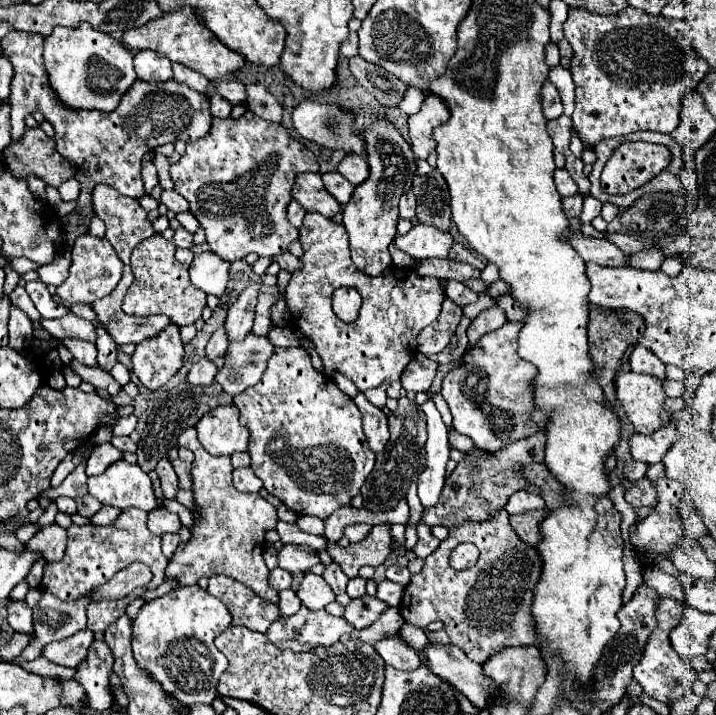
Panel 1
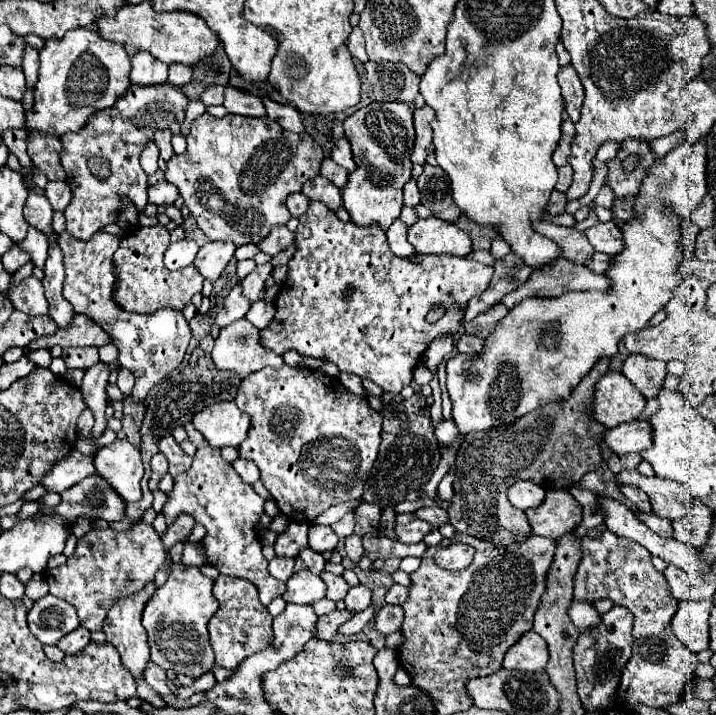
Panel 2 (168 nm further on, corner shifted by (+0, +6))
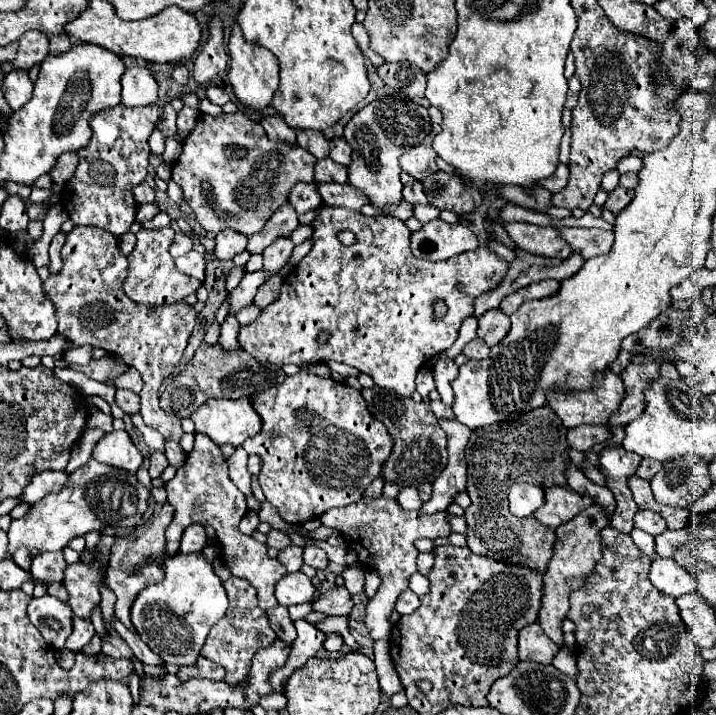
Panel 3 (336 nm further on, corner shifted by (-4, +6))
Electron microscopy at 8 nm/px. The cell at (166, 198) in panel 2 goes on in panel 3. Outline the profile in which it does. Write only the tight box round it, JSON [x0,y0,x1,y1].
[134,183,156,203]

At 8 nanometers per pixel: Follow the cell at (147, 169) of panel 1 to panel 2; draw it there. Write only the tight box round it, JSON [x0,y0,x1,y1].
[140,141,160,175]

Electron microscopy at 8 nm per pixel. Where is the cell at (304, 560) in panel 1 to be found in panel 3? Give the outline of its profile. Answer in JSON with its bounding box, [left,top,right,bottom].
[268,529,292,549]

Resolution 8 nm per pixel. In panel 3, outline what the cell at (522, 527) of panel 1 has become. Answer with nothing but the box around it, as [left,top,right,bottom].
[534,487,592,529]

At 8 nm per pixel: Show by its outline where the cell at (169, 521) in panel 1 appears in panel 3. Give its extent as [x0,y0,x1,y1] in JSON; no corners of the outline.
[180,525,206,553]

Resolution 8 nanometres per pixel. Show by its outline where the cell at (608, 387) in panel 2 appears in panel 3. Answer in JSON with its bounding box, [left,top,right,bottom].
[548,371,626,429]

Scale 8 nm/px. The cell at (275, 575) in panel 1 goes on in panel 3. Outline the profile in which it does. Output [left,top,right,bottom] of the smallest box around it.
[278,545,302,573]

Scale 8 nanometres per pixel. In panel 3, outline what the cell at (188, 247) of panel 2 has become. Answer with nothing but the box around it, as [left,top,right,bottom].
[174,249,206,281]

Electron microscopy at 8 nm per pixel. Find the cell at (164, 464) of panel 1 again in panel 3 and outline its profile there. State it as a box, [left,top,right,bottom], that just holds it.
[150,453,168,479]

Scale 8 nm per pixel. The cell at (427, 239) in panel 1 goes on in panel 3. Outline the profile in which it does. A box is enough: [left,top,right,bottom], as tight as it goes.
[410,219,478,261]

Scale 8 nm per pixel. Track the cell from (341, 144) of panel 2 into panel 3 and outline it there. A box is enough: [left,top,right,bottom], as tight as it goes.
[330,137,350,167]

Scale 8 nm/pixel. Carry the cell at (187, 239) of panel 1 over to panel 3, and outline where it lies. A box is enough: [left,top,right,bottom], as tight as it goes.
[170,233,192,257]

